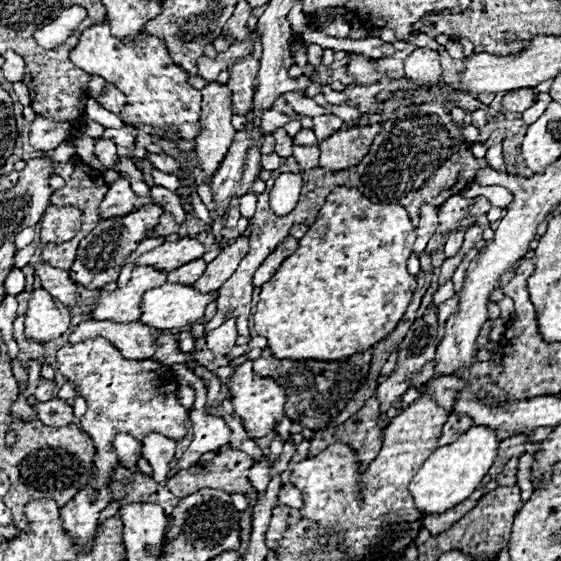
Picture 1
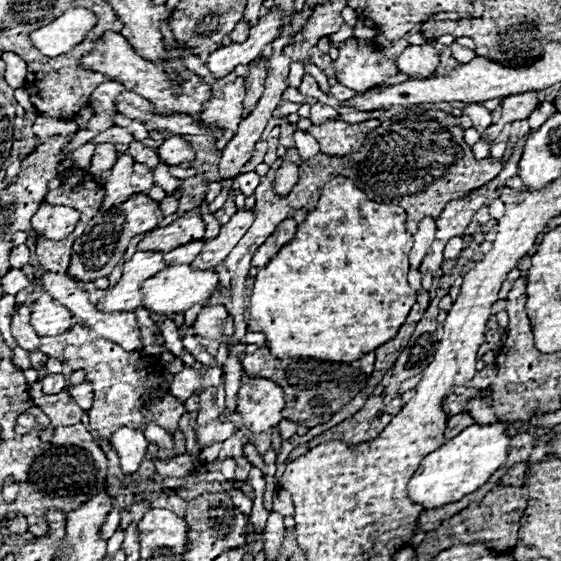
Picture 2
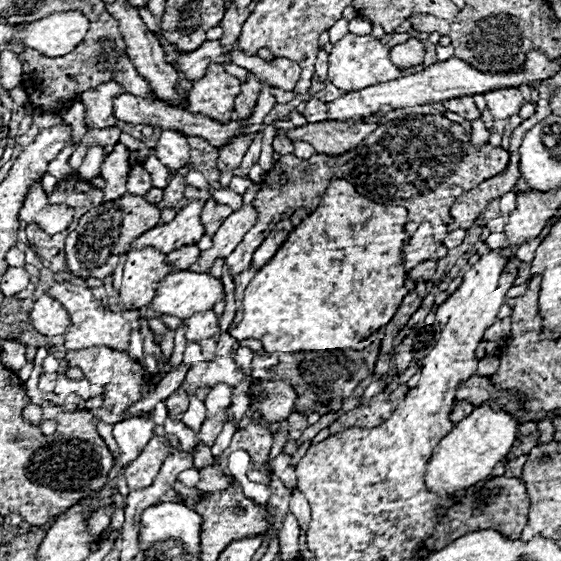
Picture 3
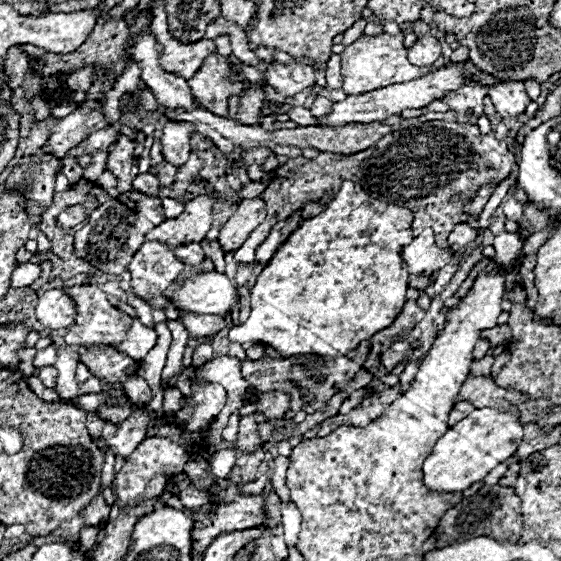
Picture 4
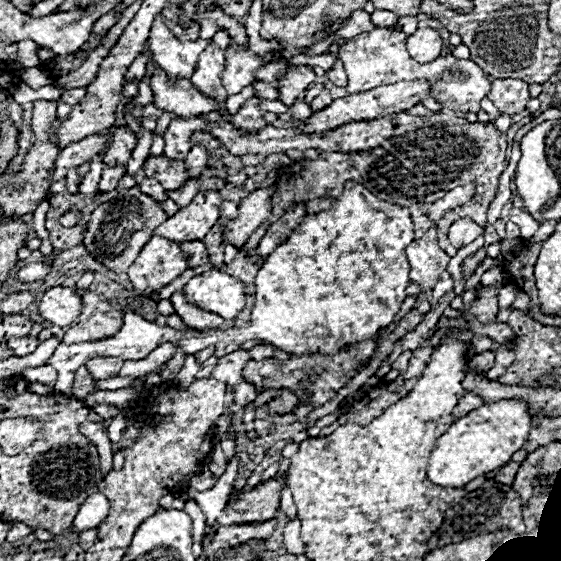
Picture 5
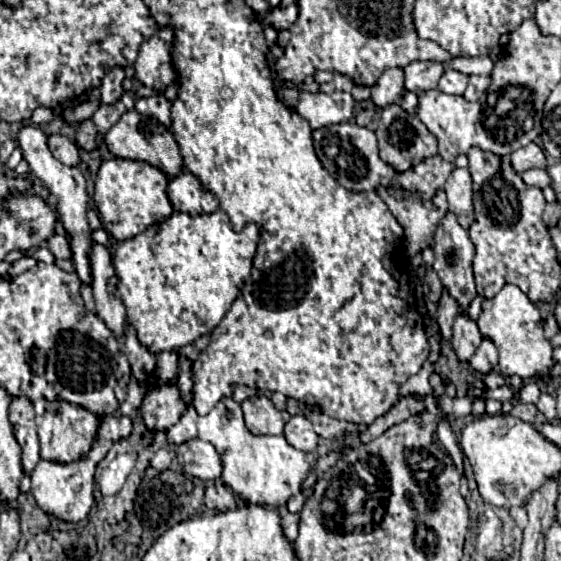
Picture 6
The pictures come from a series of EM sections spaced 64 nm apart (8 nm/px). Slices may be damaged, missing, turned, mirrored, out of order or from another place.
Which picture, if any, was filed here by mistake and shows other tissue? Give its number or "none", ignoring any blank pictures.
6

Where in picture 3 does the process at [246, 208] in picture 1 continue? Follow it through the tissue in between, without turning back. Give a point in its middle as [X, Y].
[240, 186]

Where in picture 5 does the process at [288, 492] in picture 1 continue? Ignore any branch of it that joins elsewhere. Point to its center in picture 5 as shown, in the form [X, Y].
[292, 535]

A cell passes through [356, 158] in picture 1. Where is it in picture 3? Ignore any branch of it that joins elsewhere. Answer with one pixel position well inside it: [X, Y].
[327, 138]

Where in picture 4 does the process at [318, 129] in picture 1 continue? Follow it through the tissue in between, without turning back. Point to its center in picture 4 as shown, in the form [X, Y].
[321, 107]

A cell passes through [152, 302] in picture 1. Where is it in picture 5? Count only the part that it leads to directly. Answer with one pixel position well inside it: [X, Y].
[216, 291]

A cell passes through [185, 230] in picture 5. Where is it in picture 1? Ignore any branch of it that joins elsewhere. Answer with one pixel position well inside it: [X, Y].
[172, 255]

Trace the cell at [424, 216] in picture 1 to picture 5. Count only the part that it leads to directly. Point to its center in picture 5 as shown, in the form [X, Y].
[427, 261]

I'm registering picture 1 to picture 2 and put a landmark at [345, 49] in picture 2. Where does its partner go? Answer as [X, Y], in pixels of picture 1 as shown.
[350, 50]

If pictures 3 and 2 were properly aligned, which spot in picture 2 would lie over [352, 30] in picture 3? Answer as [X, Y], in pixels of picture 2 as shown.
[354, 29]

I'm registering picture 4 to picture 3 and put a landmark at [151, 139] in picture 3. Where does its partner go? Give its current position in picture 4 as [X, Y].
[153, 137]

